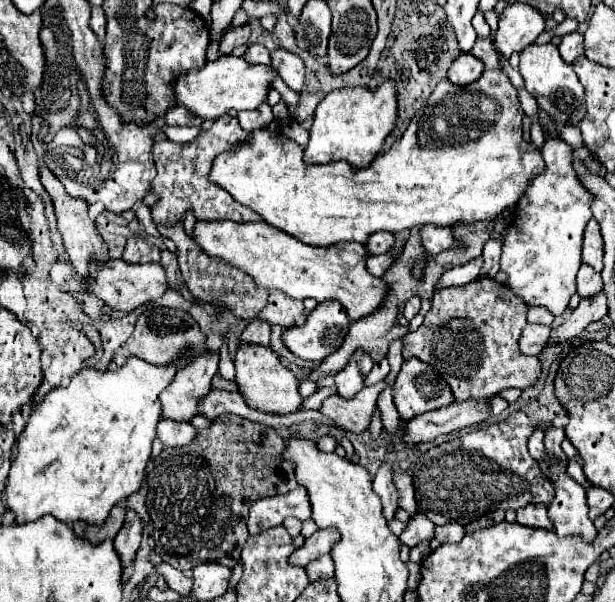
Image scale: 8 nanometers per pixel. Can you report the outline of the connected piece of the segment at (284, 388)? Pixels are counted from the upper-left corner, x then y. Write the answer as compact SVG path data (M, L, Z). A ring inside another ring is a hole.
M248 344L246 348L238 348L236 352L236 384L238 384L238 392L242 394L244 402L260 412L268 412L268 414L292 414L298 412L302 406L302 396L298 394L298 378L280 364L278 356L274 356L274 352L270 352L270 348L266 346L254 346Z

